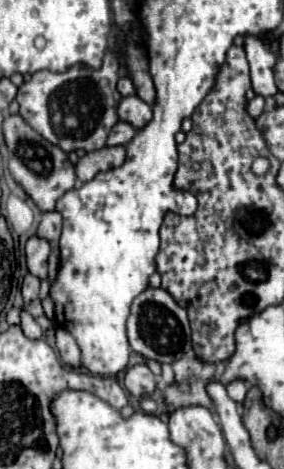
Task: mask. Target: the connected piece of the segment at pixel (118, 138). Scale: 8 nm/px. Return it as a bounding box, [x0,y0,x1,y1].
[107,123,135,147]

